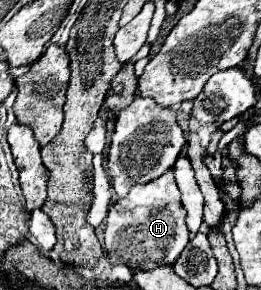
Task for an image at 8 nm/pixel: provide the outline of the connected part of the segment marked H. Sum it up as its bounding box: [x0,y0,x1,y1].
[105,170,189,270]

